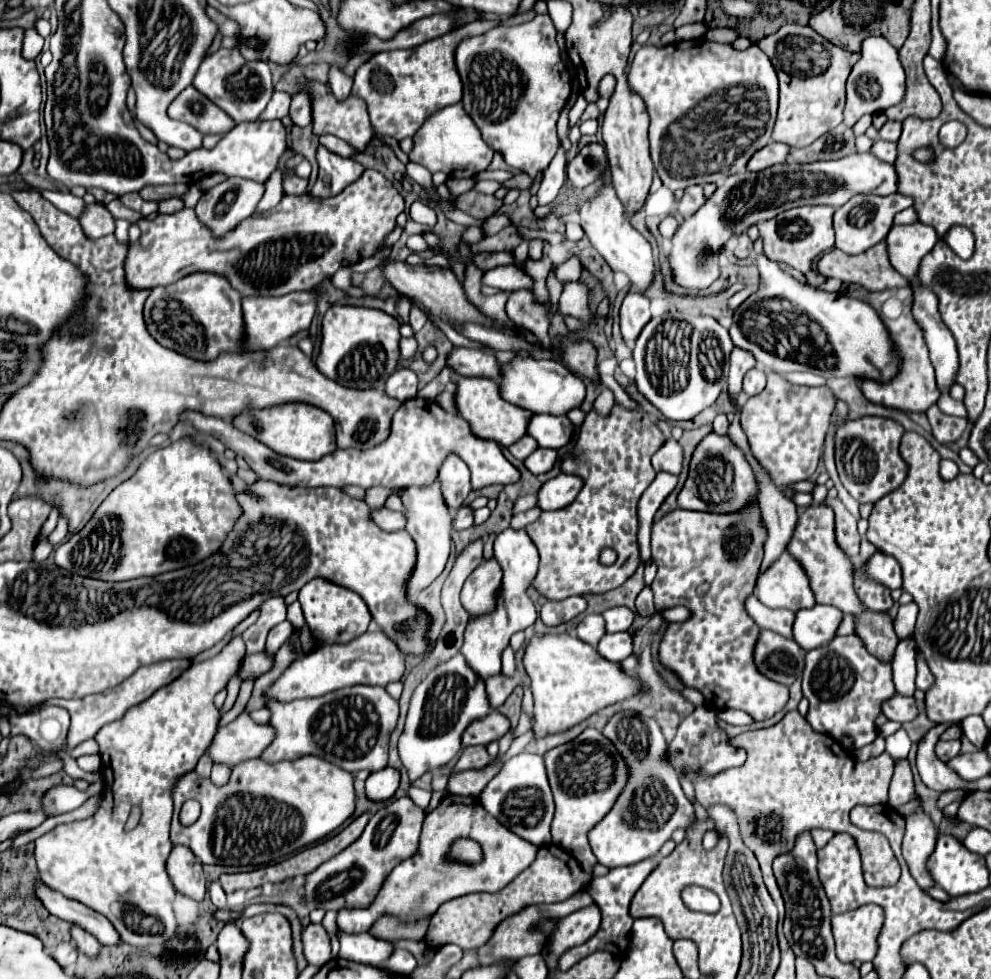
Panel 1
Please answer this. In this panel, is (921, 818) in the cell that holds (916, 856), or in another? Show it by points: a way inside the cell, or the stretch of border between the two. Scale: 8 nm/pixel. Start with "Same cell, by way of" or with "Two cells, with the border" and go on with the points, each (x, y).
Same cell, by way of (918, 837)

